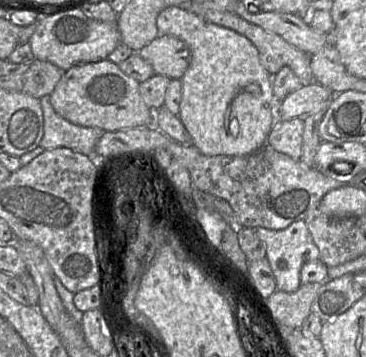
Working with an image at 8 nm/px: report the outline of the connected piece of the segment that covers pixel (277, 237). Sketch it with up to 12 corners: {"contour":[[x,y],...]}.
{"contour":[[304,220],[255,229],[277,290],[294,293],[319,249]]}

